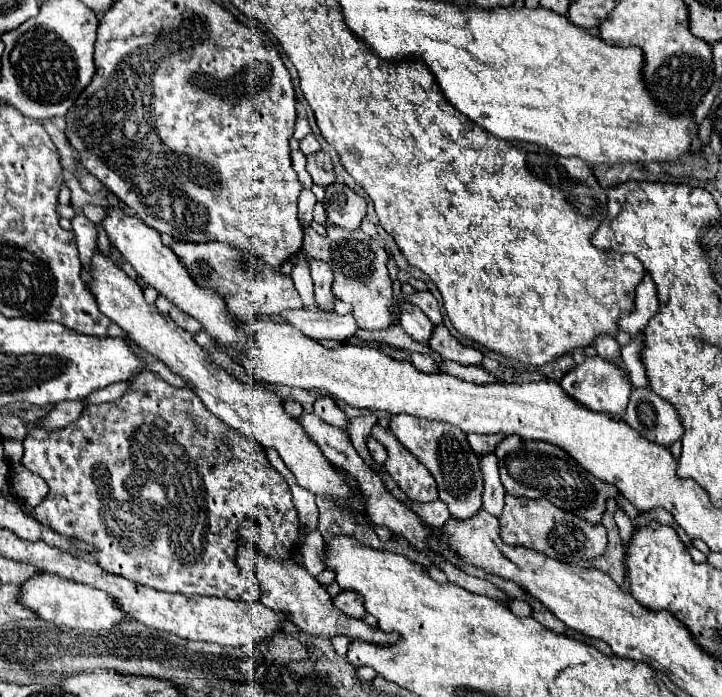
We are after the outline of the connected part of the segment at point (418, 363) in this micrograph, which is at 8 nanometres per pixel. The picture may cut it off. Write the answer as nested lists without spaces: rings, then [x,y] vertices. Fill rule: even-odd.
[[[412,352],[410,362],[412,362],[418,370],[422,370],[422,372],[436,372],[436,362],[434,362],[434,360],[432,360],[432,356],[428,356],[428,354]]]

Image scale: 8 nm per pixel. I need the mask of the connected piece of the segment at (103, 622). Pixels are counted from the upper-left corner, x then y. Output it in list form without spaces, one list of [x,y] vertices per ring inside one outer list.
[[[34,574],[24,584],[20,584],[20,592],[16,594],[16,600],[38,614],[42,620],[52,622],[56,626],[68,626],[68,628],[82,628],[82,630],[106,630],[112,628],[116,622],[122,622],[126,616],[118,612],[118,606],[110,596],[106,596],[102,590],[90,588],[86,584],[74,584],[62,576],[54,574]]]

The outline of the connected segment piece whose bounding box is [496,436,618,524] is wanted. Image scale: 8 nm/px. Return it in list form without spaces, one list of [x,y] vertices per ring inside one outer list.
[[[508,436],[498,446],[496,458],[500,466],[500,480],[508,494],[528,500],[546,498],[560,510],[572,512],[590,524],[602,522],[602,516],[606,512],[606,500],[618,494],[612,484],[594,478],[580,464],[576,464],[568,456],[568,452],[562,452],[562,448],[556,448],[554,444],[518,440],[518,436]]]

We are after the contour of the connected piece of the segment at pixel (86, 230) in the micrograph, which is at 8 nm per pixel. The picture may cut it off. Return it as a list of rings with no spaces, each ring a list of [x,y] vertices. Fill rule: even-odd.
[[[76,214],[70,220],[70,224],[72,224],[76,244],[78,244],[78,250],[80,250],[80,260],[88,266],[92,252],[96,250],[96,228],[84,214]]]

